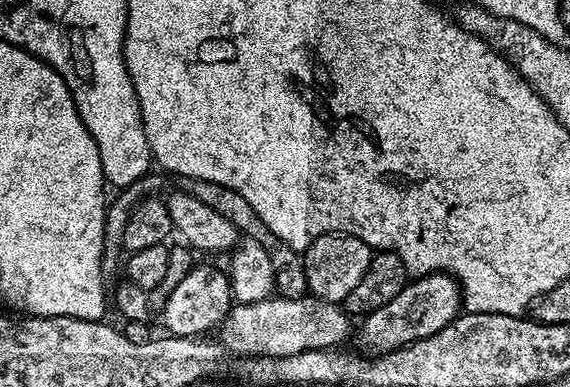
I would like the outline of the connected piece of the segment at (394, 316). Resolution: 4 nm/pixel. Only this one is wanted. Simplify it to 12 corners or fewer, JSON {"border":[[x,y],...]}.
{"border":[[422,275],[364,316],[366,352],[394,351],[462,314],[452,275]]}

